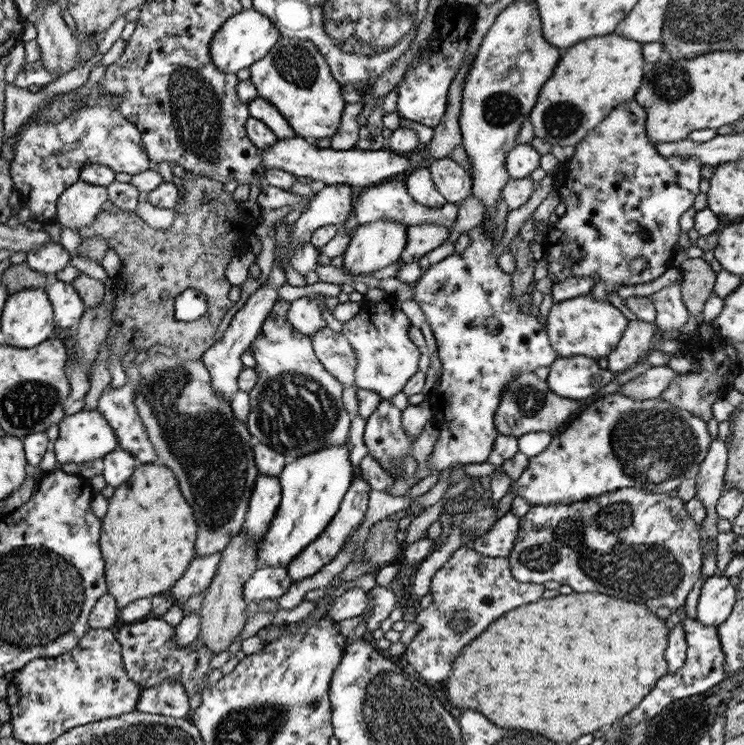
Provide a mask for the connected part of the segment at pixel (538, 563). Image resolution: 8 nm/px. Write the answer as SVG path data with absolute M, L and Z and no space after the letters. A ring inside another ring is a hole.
M626 488L572 504L530 506L528 513L519 518L518 534L508 558L510 572L518 582L544 584L556 580L578 592L600 592L646 604L650 610L667 606L674 613L685 606L689 592L701 576L700 540L699 526L680 498L670 498L666 493L651 494L642 488Z

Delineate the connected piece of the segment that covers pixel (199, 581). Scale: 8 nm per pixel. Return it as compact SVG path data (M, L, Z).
M220 553L194 558L190 562L189 569L184 571L184 574L171 588L171 594L176 599L176 603L183 606L191 596L206 590L216 574L220 562L222 562Z

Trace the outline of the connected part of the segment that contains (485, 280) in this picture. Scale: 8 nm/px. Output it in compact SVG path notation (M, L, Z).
M479 225L478 227L469 230L469 236L471 238L470 245L464 249L461 253L453 253L450 256L444 258L440 262L428 267L428 269L422 274L422 276L416 282L413 282L414 300L421 306L422 312L424 313L427 324L430 325L432 332L436 338L436 344L438 346L438 358L442 365L442 374L439 379L438 385L434 389L433 402L434 418L438 418L440 427L440 434L438 434L438 440L434 445L434 450L428 458L428 468L436 469L439 472L441 470L451 469L457 464L480 464L487 461L488 456L491 454L494 442L500 435L496 431L496 425L494 425L494 416L496 416L496 409L500 404L501 392L505 389L505 386L521 372L532 372L538 368L538 366L550 366L555 358L558 357L556 351L550 346L549 336L547 328L544 325L543 319L540 317L533 316L531 314L525 314L519 311L519 307L524 299L513 298L511 296L511 290L513 289L513 282L511 282L511 276L502 271L498 267L498 259L492 257L492 236L487 236L483 232L483 228Z

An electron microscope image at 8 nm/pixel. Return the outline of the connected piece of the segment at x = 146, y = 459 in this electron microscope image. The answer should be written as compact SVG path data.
M129 381L118 389L108 386L102 392L96 410L117 432L119 449L128 452L138 464L158 463L156 450L138 416L136 397L135 388Z

